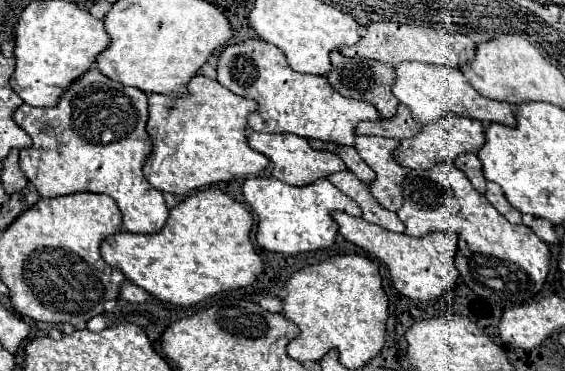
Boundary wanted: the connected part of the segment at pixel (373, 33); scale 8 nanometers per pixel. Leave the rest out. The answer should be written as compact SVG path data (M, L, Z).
M373 21L367 25L365 35L359 39L359 43L355 43L353 47L341 47L341 53L347 57L377 59L387 65L397 65L401 61L423 61L423 63L437 63L443 67L459 69L459 65L473 59L475 43L467 35L447 33L443 29L399 25L393 21Z

